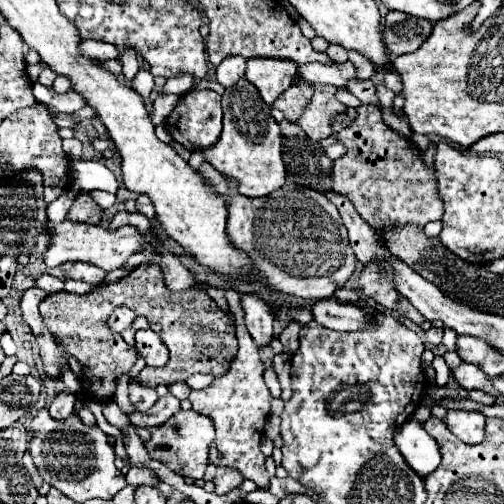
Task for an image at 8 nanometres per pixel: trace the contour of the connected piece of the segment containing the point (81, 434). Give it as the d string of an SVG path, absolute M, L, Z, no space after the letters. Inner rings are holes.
M39 409L39 413L29 423L29 433L29 451L39 469L39 475L75 503L85 503L95 497L113 499L115 493L127 485L115 467L115 449L109 445L107 435L99 427L89 429L83 425L75 413L65 421L57 421L49 417L47 409Z

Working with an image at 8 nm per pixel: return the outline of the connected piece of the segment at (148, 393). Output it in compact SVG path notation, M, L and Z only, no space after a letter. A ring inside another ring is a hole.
M137 381L129 383L129 395L131 395L131 401L135 403L137 411L147 411L147 409L151 409L151 407L155 405L155 401L159 399L157 393L155 393L155 389L143 387L143 385L139 385Z

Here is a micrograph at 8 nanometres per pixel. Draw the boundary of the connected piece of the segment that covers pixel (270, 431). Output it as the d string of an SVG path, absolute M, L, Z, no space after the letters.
M271 415L267 419L267 425L265 425L265 435L267 435L267 438L274 440L277 435L280 435L280 423L280 417L275 417L275 415Z

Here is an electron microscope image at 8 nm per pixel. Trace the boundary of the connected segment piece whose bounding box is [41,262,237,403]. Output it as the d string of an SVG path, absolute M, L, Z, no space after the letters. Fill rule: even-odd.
M149 262L139 265L131 271L131 275L115 281L101 283L93 291L85 295L75 293L53 293L41 301L41 317L49 327L49 333L61 341L67 351L83 365L85 383L83 397L93 401L111 401L117 389L117 381L121 375L129 373L135 365L135 349L123 341L121 335L113 333L107 327L107 319L111 317L115 307L129 307L137 315L145 315L149 327L163 339L169 349L169 361L165 365L167 379L185 381L195 373L211 373L221 375L229 369L229 361L233 353L237 353L237 337L235 325L229 315L225 315L215 301L211 301L201 291L170 291L164 284L161 267ZM217 311L217 315L215 315ZM211 319L211 323L209 323Z

